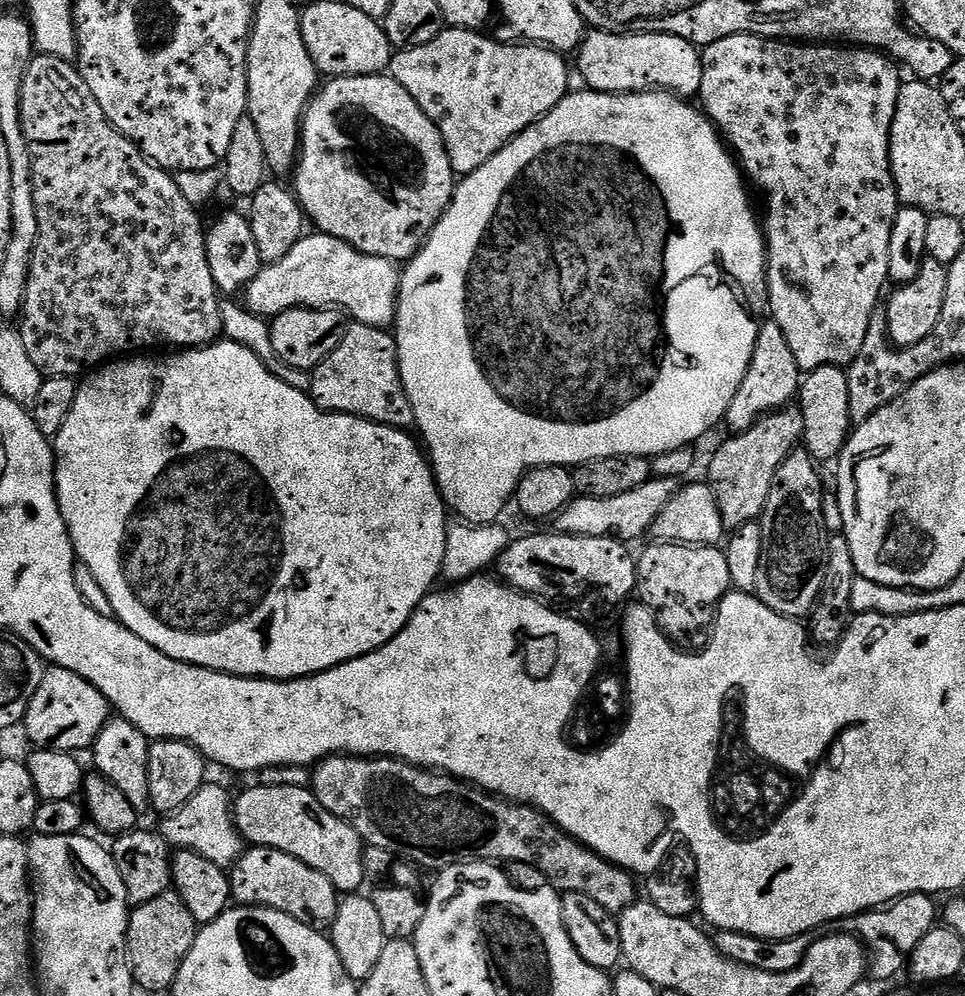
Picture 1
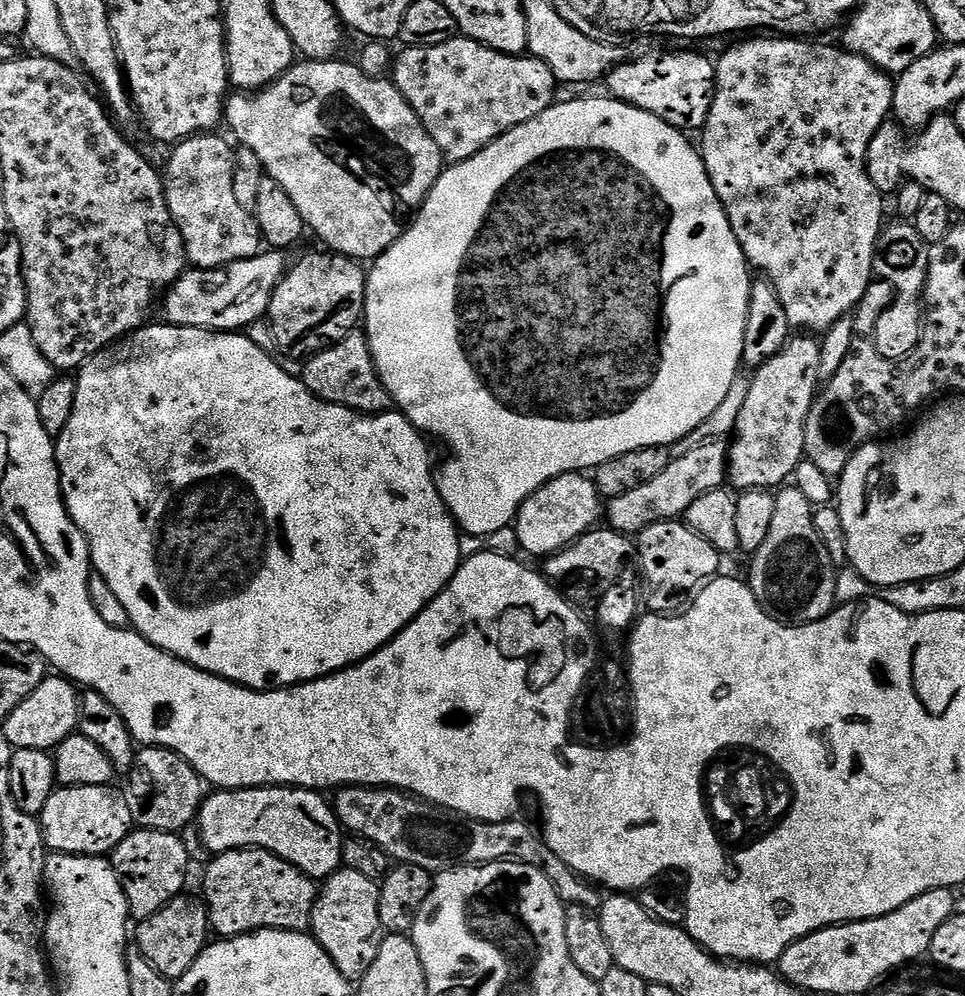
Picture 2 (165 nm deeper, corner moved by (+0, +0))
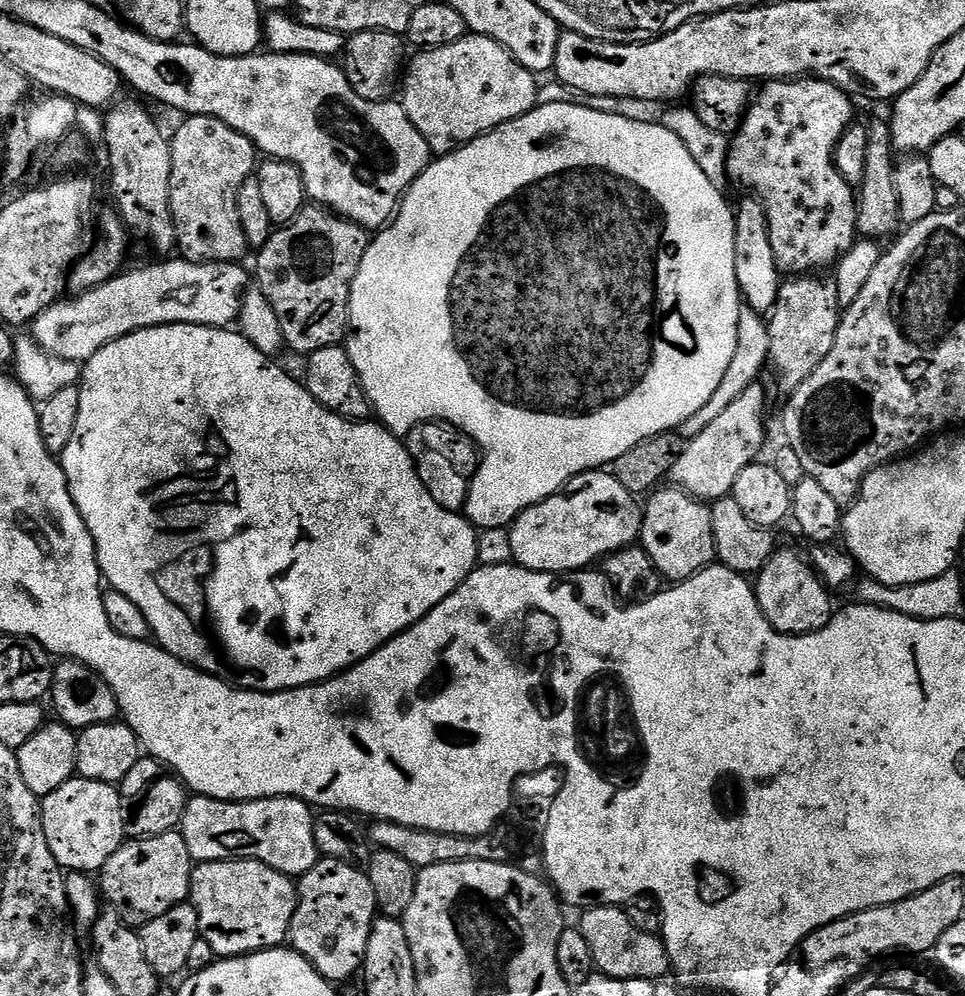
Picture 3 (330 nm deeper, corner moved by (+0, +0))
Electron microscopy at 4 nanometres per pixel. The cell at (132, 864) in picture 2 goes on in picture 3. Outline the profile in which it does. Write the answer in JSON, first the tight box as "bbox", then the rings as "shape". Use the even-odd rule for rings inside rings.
{"bbox":[98,830,194,929],"shape":[[[173,830],[157,836],[141,836],[129,839],[106,862],[106,866],[98,873],[98,888],[103,899],[111,908],[134,929],[143,928],[146,922],[154,922],[166,910],[174,910],[174,906],[185,903],[192,890],[192,869],[194,861],[190,850],[186,850],[186,842],[180,837],[179,831]]]}

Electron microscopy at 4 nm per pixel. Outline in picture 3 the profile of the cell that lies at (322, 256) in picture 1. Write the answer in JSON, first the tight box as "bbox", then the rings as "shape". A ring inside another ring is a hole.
{"bbox":[30,258,250,362],"shape":[[[175,258],[165,264],[148,264],[133,272],[121,271],[119,276],[99,284],[94,290],[79,293],[75,298],[61,298],[38,314],[30,325],[30,335],[50,354],[58,358],[86,362],[102,346],[143,328],[157,328],[163,324],[197,324],[207,328],[228,328],[240,318],[244,293],[250,287],[250,272],[240,262],[231,264],[194,264],[191,260]]]}

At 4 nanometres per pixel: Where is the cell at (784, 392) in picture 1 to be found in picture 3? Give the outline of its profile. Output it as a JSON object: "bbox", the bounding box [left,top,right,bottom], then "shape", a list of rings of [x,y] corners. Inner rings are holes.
{"bbox":[734,198,782,314],"shape":[[[748,198],[735,209],[734,226],[734,268],[738,278],[740,294],[745,305],[761,314],[771,313],[778,302],[778,290],[782,283],[782,273],[774,258],[774,246],[770,246],[768,215],[759,199]]]}

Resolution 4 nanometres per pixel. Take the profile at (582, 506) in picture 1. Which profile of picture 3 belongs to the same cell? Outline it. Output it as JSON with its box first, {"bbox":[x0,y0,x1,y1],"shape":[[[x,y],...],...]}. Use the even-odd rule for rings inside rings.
{"bbox":[670,383,768,502],"shape":[[[752,383],[714,422],[706,426],[702,434],[685,443],[678,462],[674,462],[670,477],[675,487],[705,502],[715,502],[732,494],[738,474],[746,466],[757,463],[759,456],[756,455],[764,448],[764,419],[768,416],[768,392],[761,384]]]}

